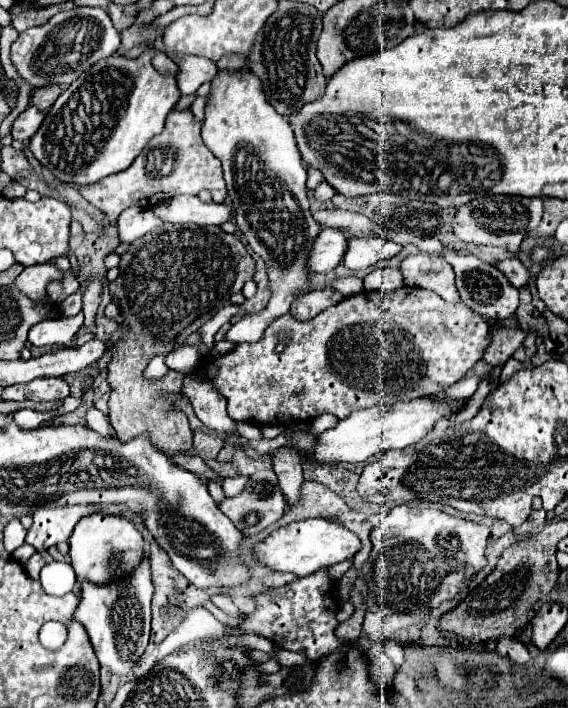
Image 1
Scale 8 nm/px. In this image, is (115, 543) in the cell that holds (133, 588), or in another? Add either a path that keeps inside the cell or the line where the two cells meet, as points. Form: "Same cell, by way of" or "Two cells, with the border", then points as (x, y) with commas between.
Two cells, with the border (89, 583), (95, 586), (109, 586), (115, 582), (125, 581), (131, 577), (131, 574), (134, 574), (134, 571), (137, 571), (145, 556), (148, 555)

